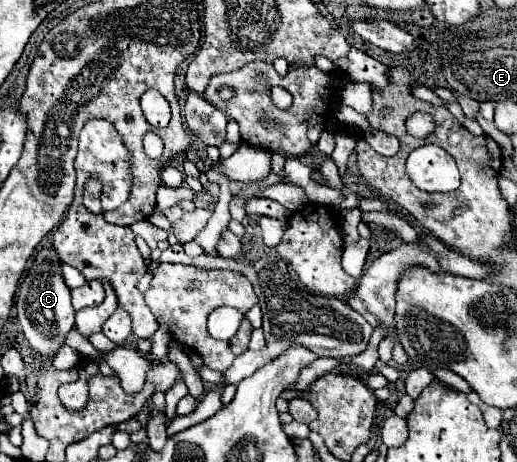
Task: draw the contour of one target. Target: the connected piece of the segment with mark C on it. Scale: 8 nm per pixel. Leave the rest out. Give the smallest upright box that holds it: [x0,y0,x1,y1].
[16,245,74,357]

